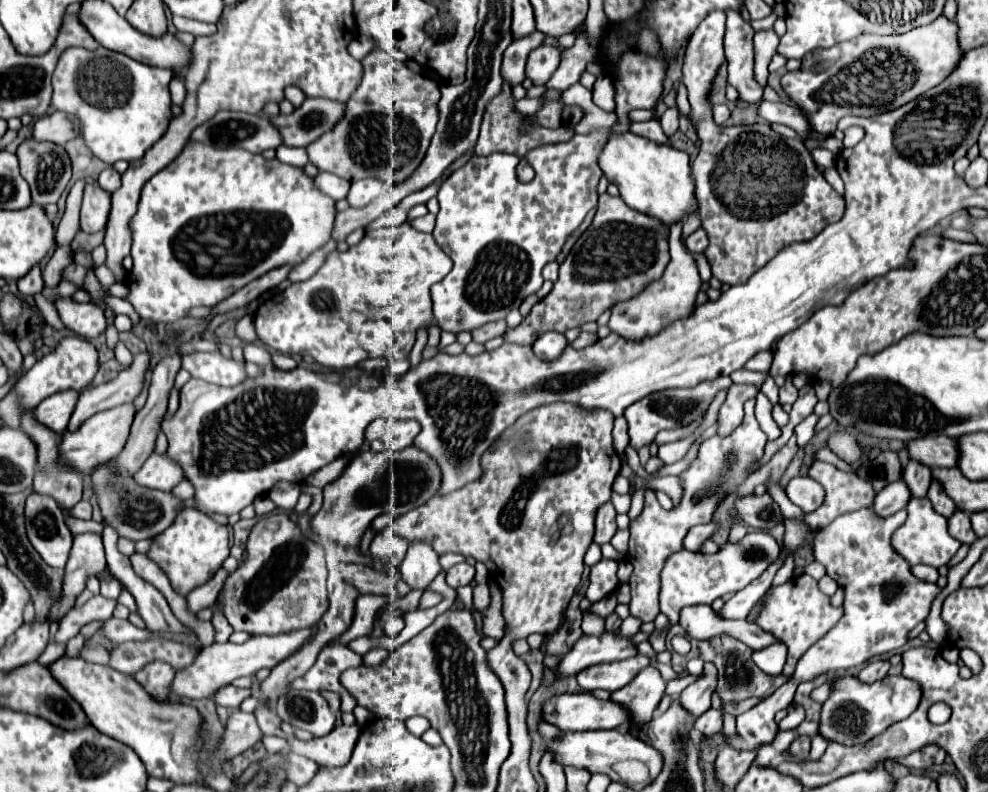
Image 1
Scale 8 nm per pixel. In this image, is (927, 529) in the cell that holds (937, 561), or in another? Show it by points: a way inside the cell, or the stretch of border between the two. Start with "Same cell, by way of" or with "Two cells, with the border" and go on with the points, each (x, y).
Same cell, by way of (928, 545)

